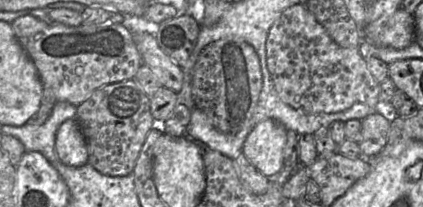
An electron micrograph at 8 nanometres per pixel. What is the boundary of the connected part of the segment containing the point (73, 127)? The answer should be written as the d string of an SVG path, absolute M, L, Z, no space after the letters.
M68 119L59 126L55 150L60 161L67 166L80 167L88 163L86 140L76 119Z

